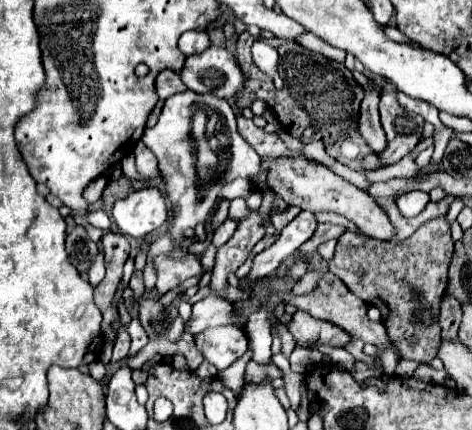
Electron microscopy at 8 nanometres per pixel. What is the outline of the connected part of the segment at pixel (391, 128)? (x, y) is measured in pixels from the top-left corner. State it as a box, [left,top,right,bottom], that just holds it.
[381,81,423,165]

